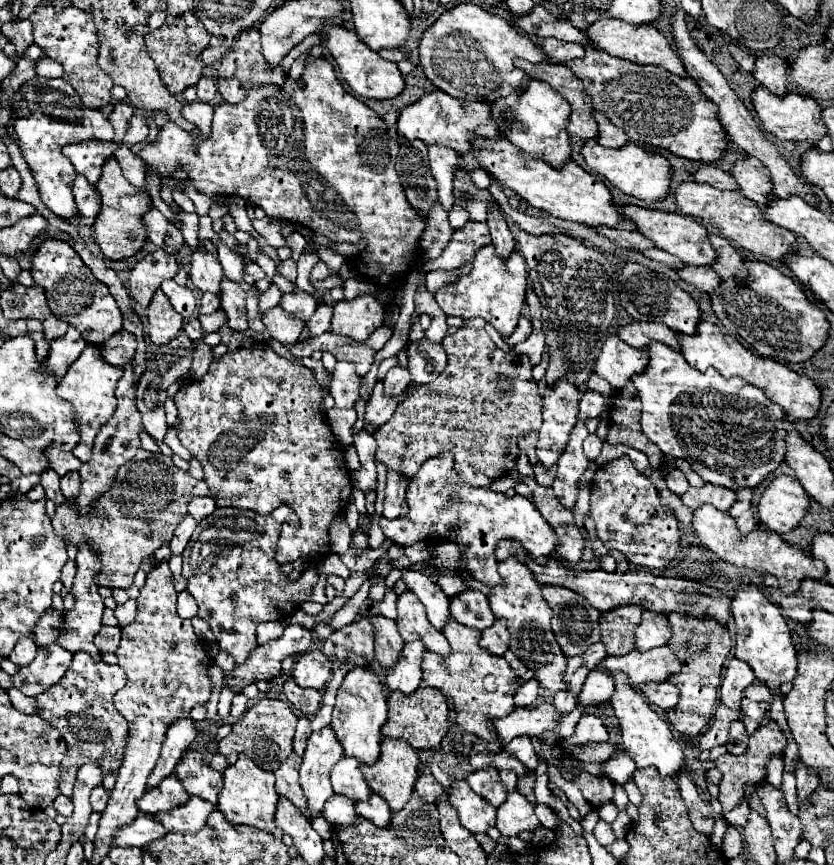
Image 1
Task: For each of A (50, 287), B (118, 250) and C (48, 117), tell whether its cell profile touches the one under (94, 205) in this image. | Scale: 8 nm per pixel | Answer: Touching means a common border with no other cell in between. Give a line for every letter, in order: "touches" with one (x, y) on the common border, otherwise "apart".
A: apart
B: touches (100, 200)
C: touches (73, 195)

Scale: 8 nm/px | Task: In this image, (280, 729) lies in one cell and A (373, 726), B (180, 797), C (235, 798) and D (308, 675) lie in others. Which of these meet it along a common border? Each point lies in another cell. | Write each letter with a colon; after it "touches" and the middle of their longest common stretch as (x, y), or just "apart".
A: apart
B: apart
C: touches (252, 762)
D: apart

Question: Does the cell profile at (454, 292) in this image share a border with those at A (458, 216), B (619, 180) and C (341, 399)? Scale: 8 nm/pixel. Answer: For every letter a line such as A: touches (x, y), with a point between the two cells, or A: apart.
A: apart
B: apart
C: apart

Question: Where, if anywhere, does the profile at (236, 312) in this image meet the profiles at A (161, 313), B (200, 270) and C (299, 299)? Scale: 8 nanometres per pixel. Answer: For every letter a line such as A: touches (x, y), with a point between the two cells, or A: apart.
A: apart
B: touches (219, 284)
C: apart

